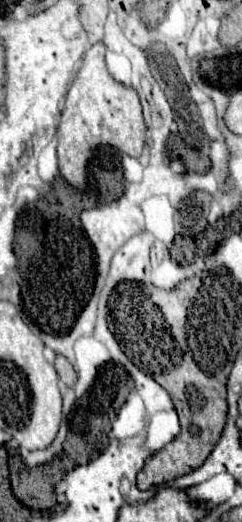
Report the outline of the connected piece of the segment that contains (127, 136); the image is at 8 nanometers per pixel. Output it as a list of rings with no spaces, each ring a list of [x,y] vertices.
[[[97,42],[85,52],[83,64],[69,86],[61,112],[61,124],[57,128],[59,172],[71,186],[79,190],[87,186],[87,162],[91,158],[91,150],[101,144],[115,146],[125,154],[139,158],[145,148],[145,122],[137,92],[117,82],[109,70],[105,70],[105,44]]]

